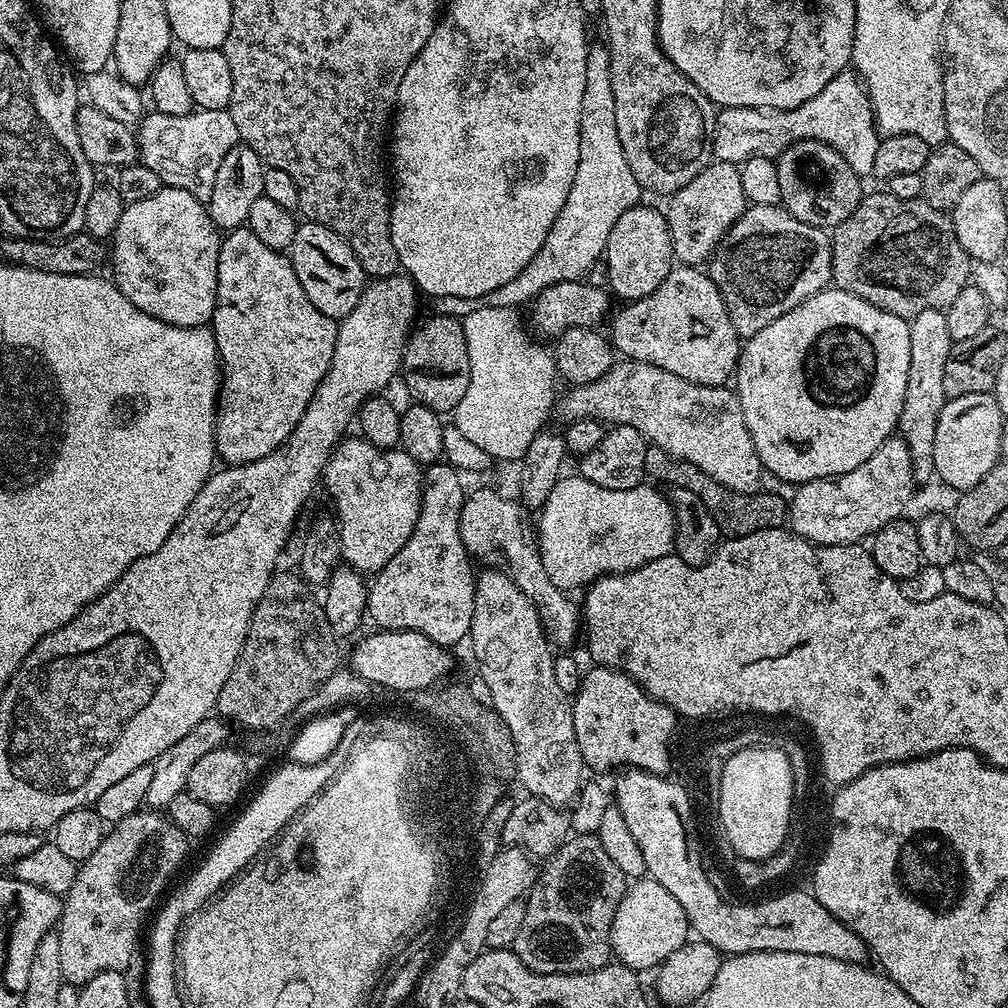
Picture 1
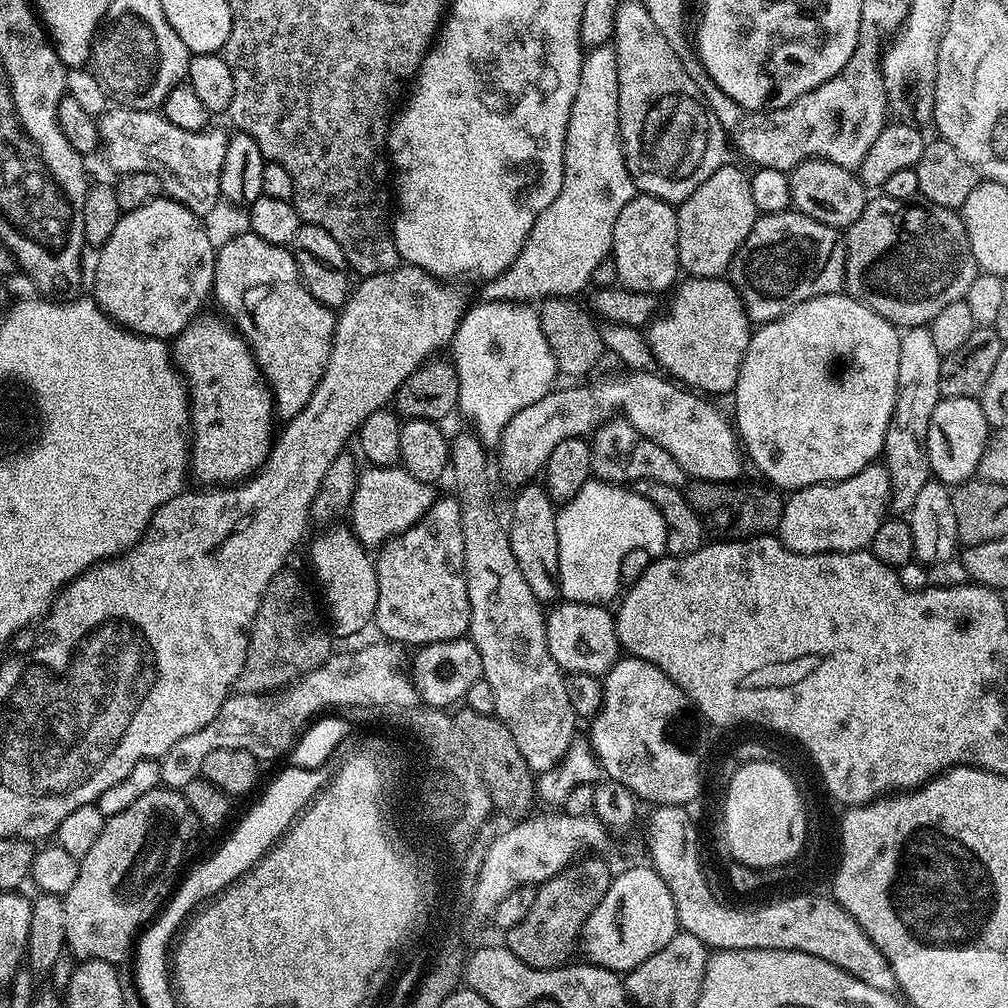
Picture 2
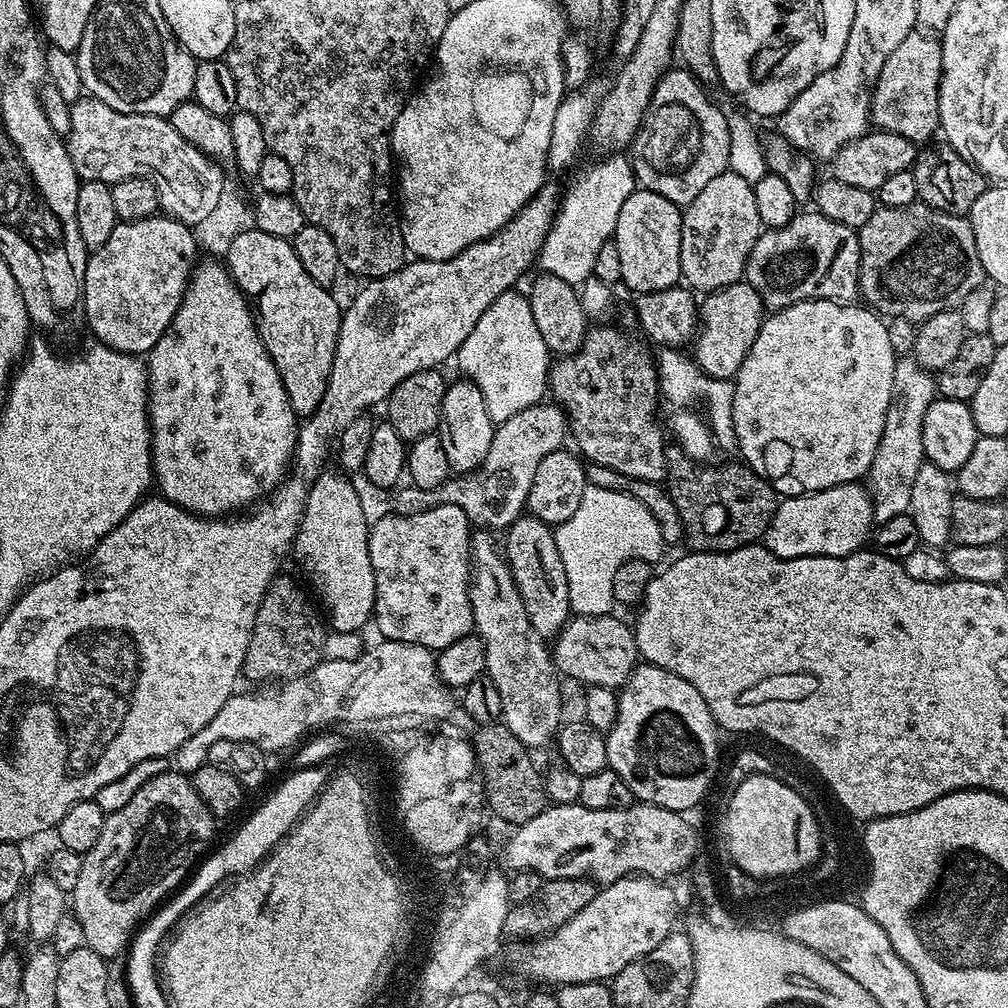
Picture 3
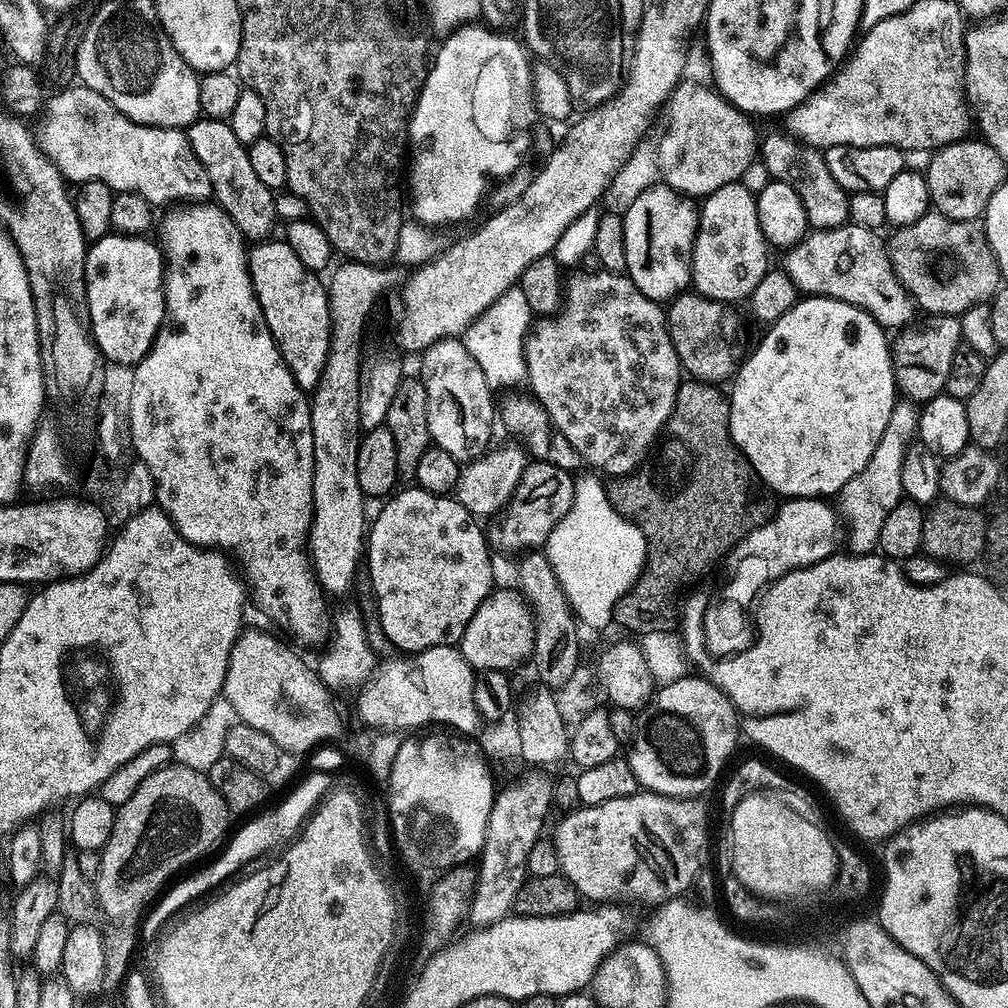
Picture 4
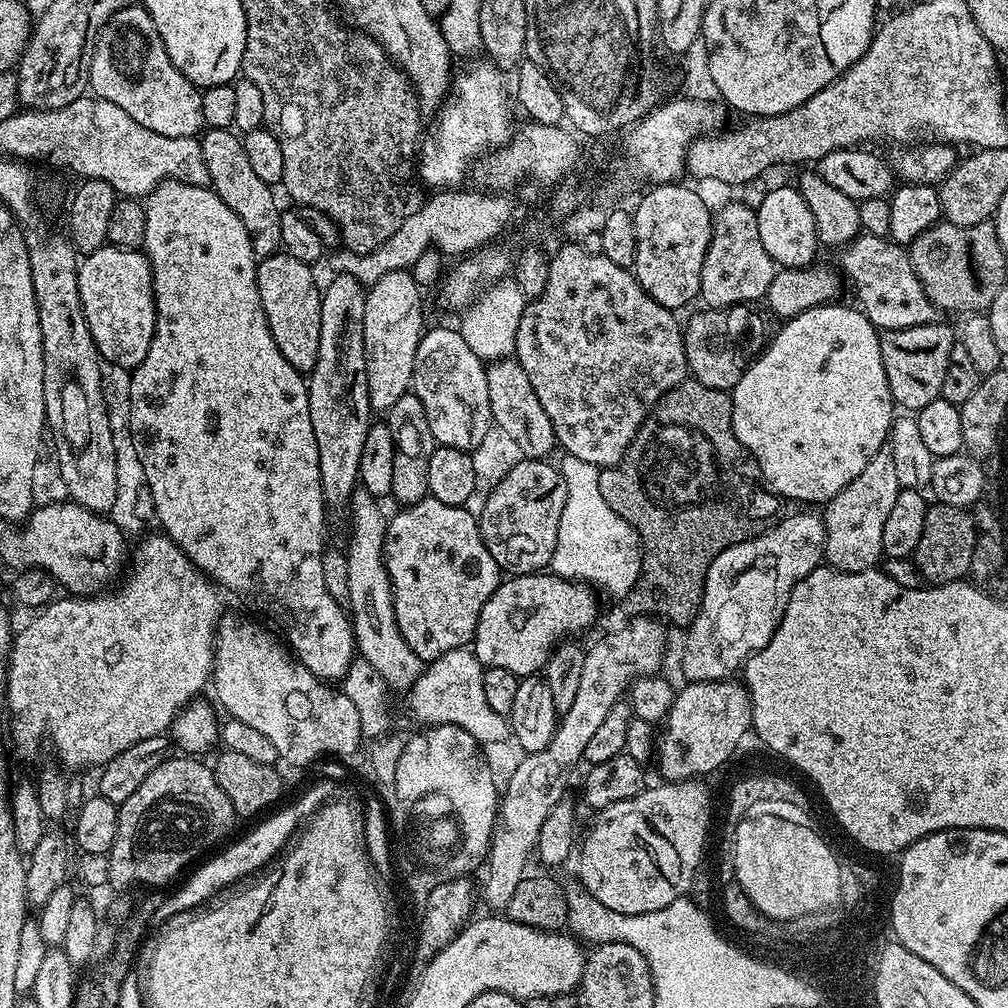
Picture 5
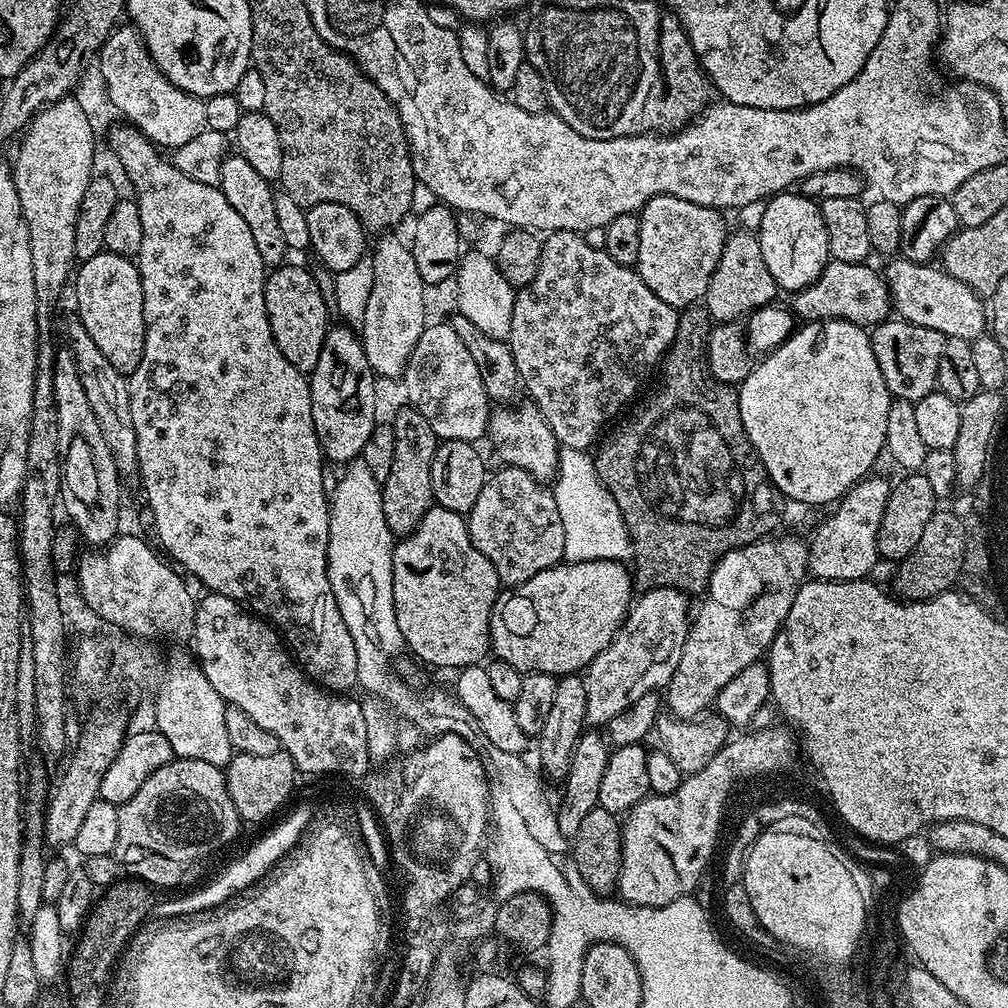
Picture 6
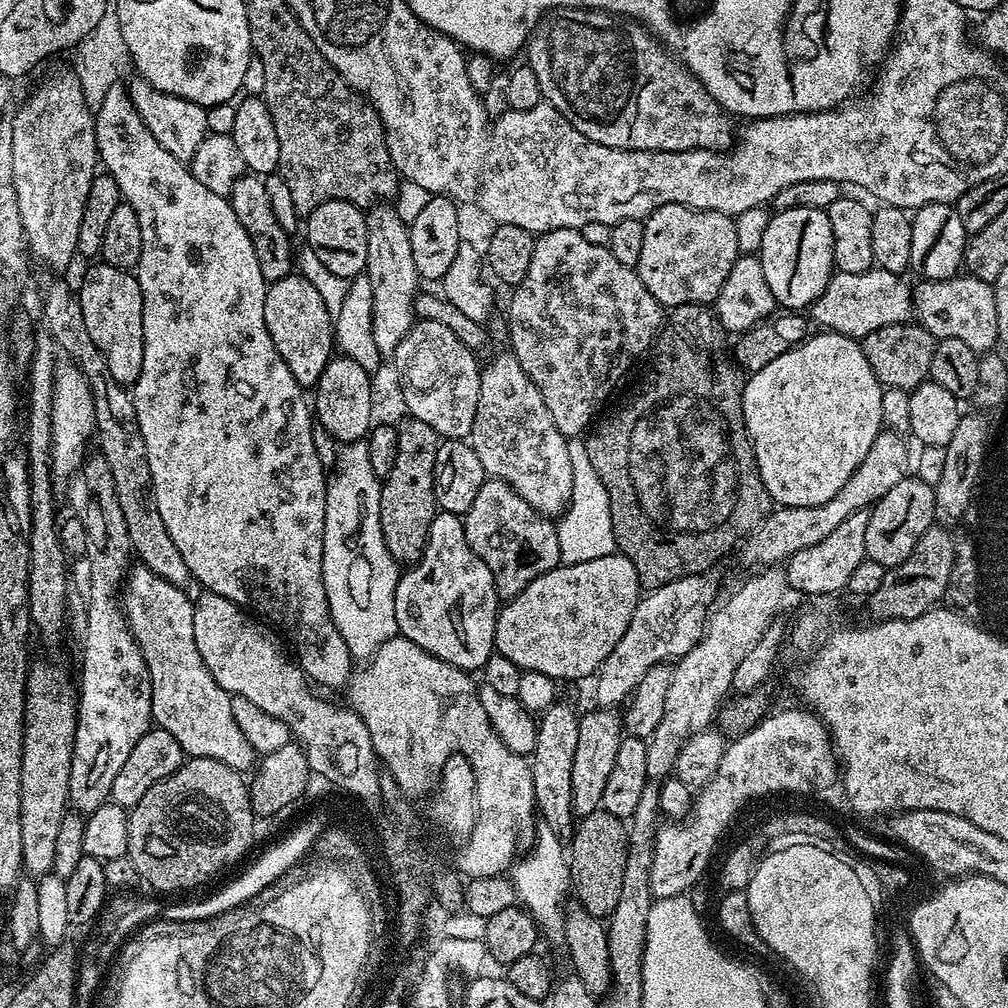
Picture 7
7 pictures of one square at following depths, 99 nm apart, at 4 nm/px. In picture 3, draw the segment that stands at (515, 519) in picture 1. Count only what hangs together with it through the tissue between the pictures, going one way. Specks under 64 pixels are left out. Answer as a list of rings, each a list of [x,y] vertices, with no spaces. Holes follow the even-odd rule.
[[[573,615],[564,629],[554,637],[550,648],[553,661],[567,678],[576,679],[584,686],[619,689],[636,669],[638,653],[636,634],[616,617]],[[556,644],[556,645],[555,645]]]

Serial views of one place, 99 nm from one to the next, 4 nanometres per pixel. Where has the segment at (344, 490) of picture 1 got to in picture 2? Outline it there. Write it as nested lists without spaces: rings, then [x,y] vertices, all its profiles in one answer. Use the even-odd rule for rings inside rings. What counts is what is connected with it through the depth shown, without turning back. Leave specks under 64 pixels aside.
[[[403,466],[391,468],[365,467],[359,473],[350,509],[350,529],[368,550],[376,550],[385,540],[402,534],[417,524],[438,499],[437,489],[426,482],[418,482]]]

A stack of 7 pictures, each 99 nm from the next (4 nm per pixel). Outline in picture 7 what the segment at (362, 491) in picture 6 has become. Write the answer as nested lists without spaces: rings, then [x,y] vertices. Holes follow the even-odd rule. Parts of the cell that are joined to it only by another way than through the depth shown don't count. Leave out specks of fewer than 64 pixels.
[[[363,439],[345,443],[336,460],[336,473],[331,473],[326,494],[326,522],[324,523],[324,541],[322,542],[322,578],[326,586],[328,609],[334,626],[342,634],[342,642],[350,650],[353,661],[367,662],[372,655],[383,649],[384,644],[396,631],[394,618],[394,594],[396,583],[400,581],[400,572],[396,559],[384,541],[382,522],[380,521],[381,477],[374,474],[370,466],[370,450]]]

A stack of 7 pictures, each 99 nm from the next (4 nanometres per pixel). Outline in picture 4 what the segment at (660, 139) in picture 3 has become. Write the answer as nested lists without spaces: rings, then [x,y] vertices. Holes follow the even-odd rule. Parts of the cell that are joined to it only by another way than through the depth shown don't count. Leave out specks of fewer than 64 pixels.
[[[681,80],[680,85],[668,96],[662,116],[668,121],[664,124],[664,130],[659,133],[656,171],[663,183],[682,196],[703,198],[722,186],[737,183],[740,176],[757,159],[758,135],[756,136],[755,130],[752,129],[753,121],[711,87]]]

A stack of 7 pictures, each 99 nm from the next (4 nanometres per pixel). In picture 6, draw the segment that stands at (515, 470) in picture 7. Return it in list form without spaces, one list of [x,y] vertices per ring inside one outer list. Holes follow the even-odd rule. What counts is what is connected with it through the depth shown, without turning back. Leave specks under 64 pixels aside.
[[[531,402],[520,404],[517,408],[508,407],[512,406],[496,406],[491,409],[486,436],[487,439],[492,439],[493,450],[504,459],[503,463],[507,465],[507,467],[526,470],[535,480],[541,482],[551,481],[560,466],[561,445],[556,443],[556,439],[550,430],[550,426],[546,422],[546,418],[541,414],[540,409]]]

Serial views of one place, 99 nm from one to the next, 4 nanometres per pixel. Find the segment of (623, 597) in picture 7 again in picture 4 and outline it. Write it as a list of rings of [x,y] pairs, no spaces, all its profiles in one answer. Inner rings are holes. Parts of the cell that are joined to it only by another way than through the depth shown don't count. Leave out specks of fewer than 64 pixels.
[[[495,589],[483,600],[482,606],[467,623],[459,642],[459,650],[473,671],[490,669],[509,671],[513,664],[529,659],[533,650],[531,611],[523,597],[515,590]]]

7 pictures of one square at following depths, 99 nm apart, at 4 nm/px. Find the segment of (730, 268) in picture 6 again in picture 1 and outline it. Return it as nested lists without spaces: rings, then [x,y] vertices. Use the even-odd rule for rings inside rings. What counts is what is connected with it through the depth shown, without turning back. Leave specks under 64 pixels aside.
[[[713,159],[712,163],[686,186],[671,193],[672,200],[666,207],[668,229],[672,239],[673,257],[684,266],[700,266],[711,257],[722,239],[738,222],[738,218],[749,207],[746,190],[742,190],[742,174],[737,165]]]

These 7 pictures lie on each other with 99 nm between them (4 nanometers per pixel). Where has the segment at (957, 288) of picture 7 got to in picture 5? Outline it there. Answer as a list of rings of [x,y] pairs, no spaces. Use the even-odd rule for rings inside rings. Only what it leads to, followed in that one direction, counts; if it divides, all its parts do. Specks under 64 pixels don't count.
[[[861,234],[843,249],[843,275],[856,291],[859,307],[877,329],[909,328],[933,323],[937,319],[936,303],[926,294],[914,274],[907,251],[891,239]]]

